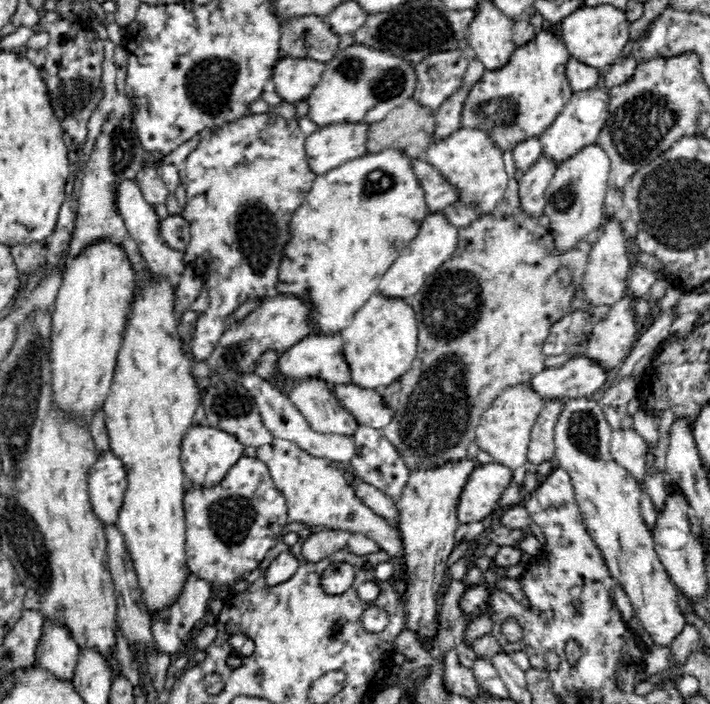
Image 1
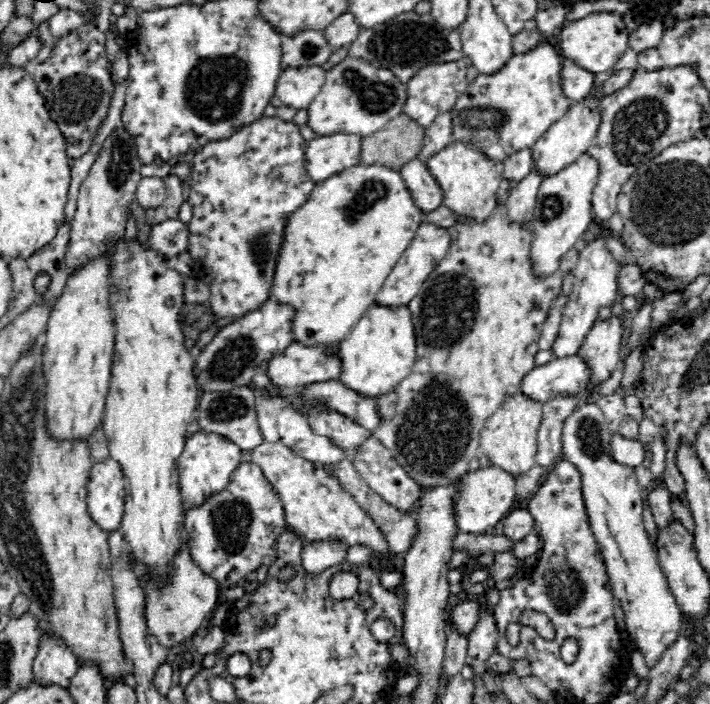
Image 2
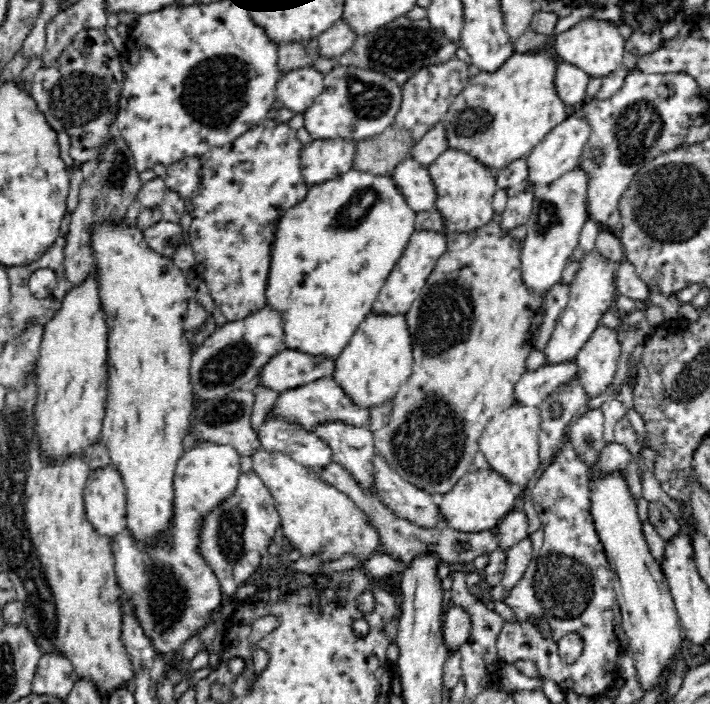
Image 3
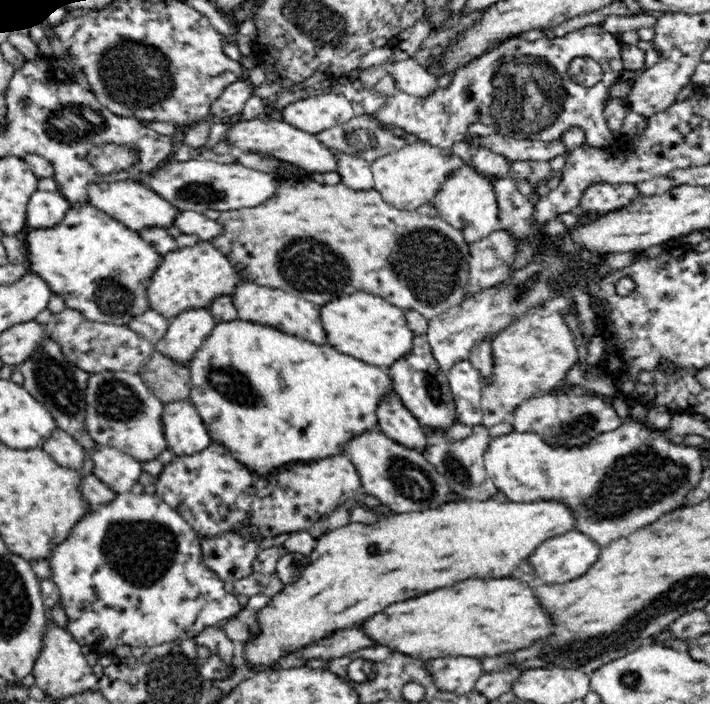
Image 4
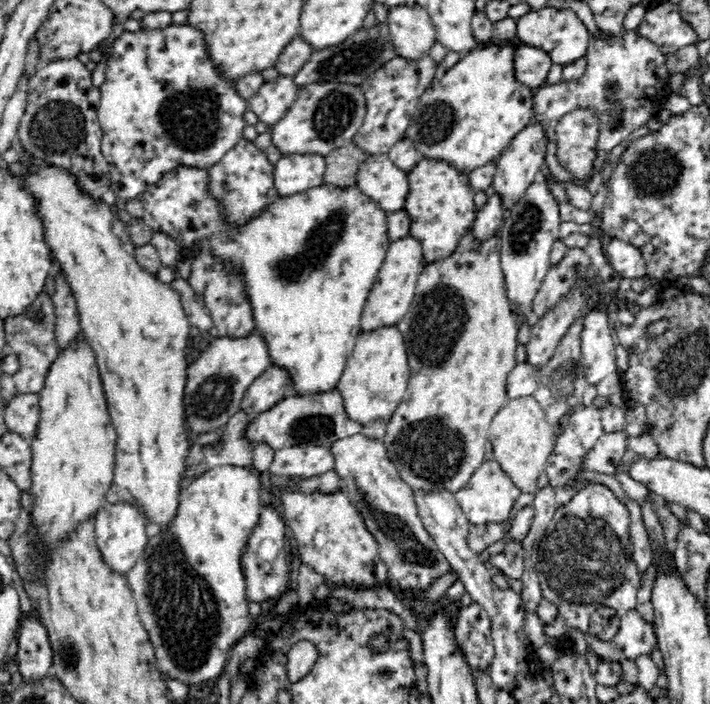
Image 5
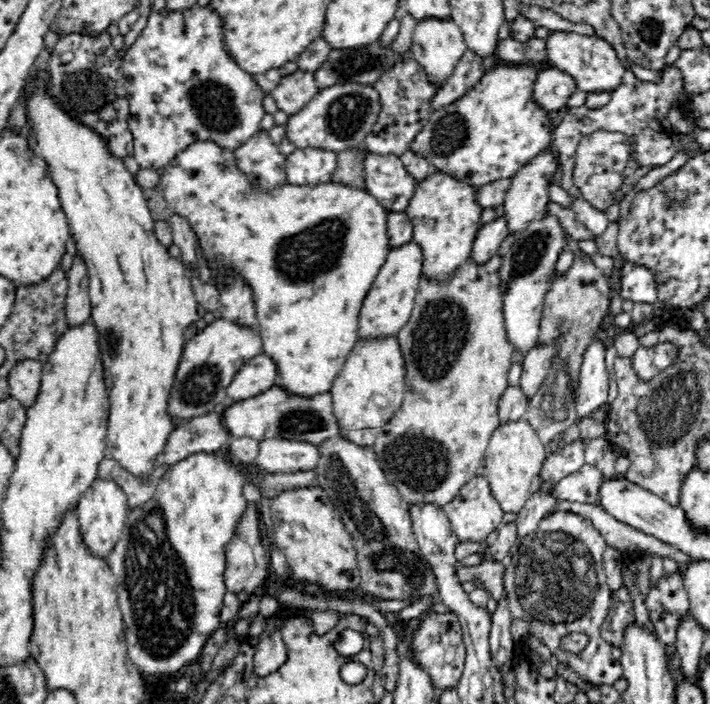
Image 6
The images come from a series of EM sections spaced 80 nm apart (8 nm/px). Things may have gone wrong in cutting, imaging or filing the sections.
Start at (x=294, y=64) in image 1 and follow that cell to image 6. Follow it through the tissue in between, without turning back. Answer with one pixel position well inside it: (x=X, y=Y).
(x=295, y=92)

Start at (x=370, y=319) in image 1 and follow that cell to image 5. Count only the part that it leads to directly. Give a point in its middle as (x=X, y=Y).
(x=377, y=374)

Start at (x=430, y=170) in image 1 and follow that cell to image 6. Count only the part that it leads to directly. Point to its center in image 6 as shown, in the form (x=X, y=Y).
(x=385, y=178)

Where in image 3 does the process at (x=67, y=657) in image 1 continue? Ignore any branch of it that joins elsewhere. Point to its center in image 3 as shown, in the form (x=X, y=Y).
(x=55, y=674)

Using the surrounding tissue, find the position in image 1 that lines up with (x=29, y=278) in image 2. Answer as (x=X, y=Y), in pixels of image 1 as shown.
(x=30, y=275)

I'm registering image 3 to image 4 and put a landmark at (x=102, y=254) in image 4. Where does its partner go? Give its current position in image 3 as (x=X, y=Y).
(x=509, y=126)

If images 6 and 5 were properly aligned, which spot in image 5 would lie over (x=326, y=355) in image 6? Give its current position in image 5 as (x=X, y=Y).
(x=329, y=363)

